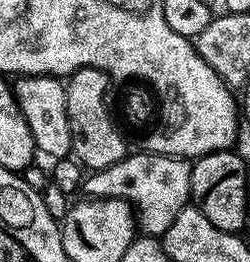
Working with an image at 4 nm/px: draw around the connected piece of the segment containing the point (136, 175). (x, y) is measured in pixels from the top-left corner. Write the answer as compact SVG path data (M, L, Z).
M135 150L113 166L92 171L82 181L81 188L96 200L127 200L134 209L138 231L145 236L161 238L191 200L191 165L190 159L181 156Z

